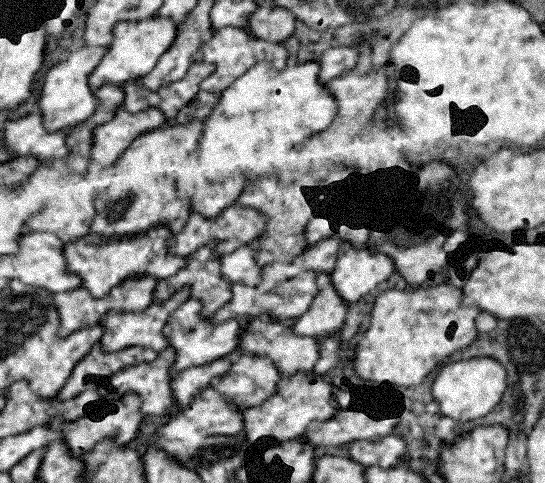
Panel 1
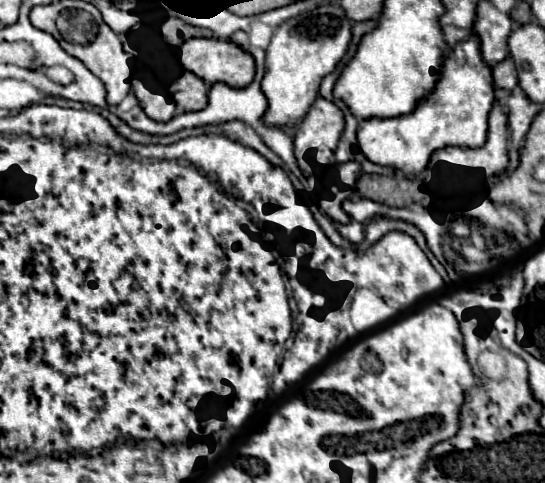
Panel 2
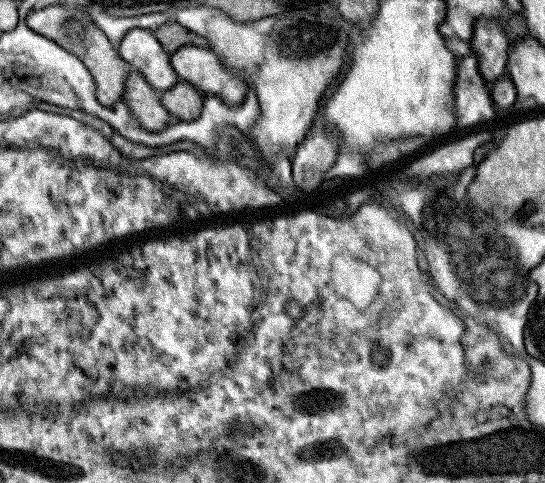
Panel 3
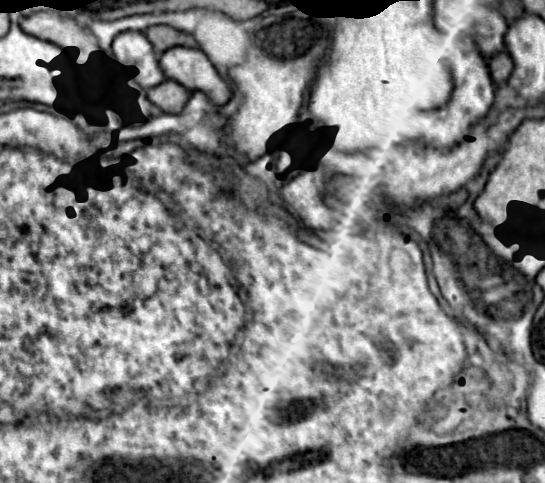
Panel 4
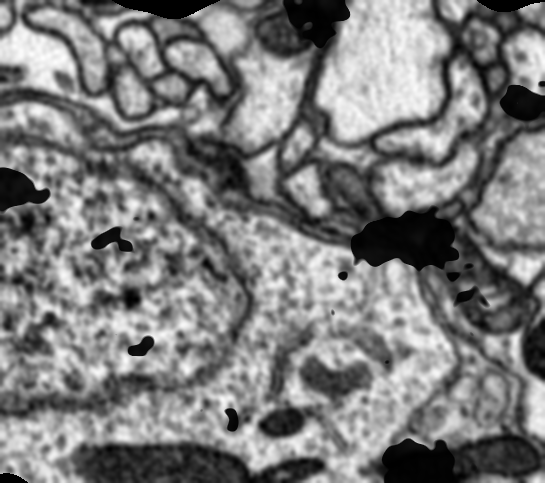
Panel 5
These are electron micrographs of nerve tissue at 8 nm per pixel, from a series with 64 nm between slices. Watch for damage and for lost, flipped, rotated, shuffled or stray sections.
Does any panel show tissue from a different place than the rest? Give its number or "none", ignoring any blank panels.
1

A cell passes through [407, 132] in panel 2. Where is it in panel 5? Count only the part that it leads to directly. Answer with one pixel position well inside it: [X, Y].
[468, 106]

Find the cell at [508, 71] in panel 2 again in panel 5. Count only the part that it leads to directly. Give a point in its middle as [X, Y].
[496, 77]

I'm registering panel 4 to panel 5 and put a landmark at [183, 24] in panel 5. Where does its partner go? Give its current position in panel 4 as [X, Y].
[178, 33]

